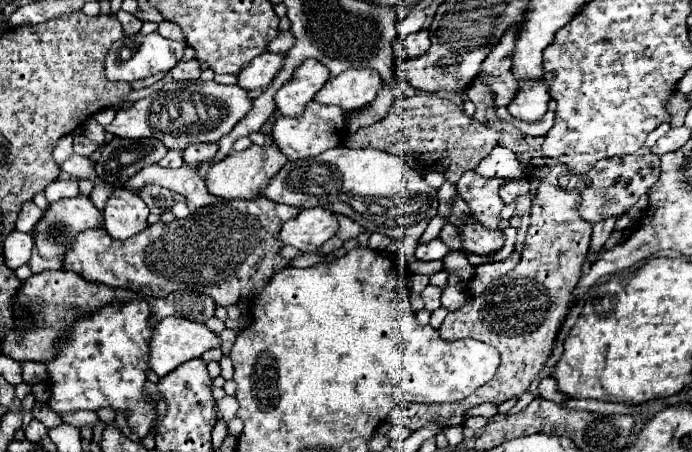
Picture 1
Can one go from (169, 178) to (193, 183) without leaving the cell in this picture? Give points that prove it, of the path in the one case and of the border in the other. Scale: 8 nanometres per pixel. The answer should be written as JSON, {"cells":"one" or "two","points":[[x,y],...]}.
{"cells":"one","points":[[184,176]]}

